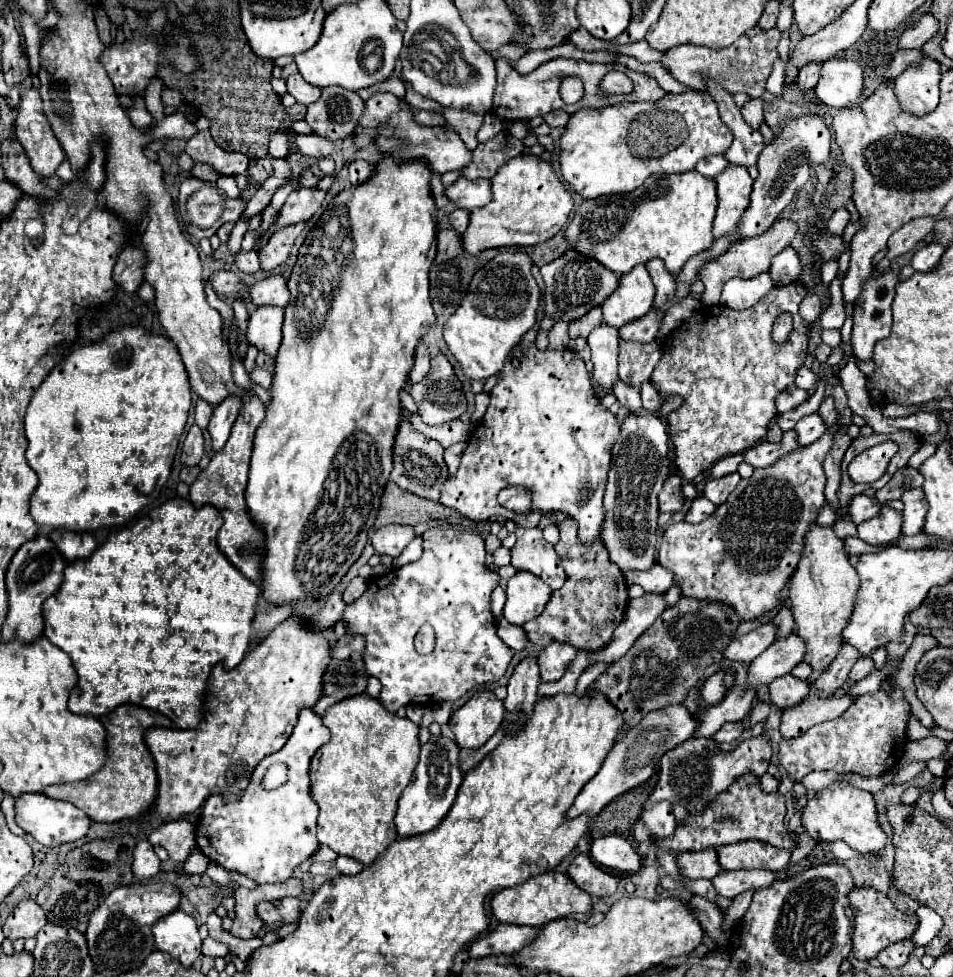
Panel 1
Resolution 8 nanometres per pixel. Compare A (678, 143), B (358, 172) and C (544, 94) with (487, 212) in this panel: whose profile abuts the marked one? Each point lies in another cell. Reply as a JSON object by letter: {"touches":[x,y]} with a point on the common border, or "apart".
{"A":{"touches":[564,182]},"B":"apart","C":"apart"}

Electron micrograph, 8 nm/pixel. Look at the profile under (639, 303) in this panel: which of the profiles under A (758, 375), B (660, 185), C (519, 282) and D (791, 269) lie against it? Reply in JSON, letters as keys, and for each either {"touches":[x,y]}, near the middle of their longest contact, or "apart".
{"A":"apart","B":{"touches":[631,269]},"C":"apart","D":"apart"}

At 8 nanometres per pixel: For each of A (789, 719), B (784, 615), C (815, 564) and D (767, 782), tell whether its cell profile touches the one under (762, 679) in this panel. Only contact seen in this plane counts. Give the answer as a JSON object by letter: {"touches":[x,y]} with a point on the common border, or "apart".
{"A":"apart","B":{"touches":[784,636]},"C":{"touches":[803,642]},"D":"apart"}

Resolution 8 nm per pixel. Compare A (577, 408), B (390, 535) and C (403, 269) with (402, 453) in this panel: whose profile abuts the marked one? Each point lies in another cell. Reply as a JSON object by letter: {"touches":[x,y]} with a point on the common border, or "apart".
{"A":{"touches":[442,486]},"B":"apart","C":{"touches":[393,447]}}

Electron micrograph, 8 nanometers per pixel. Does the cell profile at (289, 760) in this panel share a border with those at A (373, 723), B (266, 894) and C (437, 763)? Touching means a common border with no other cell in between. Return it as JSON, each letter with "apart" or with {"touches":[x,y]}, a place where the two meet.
{"A":{"touches":[310,780]},"B":{"touches":[275,882]},"C":"apart"}

